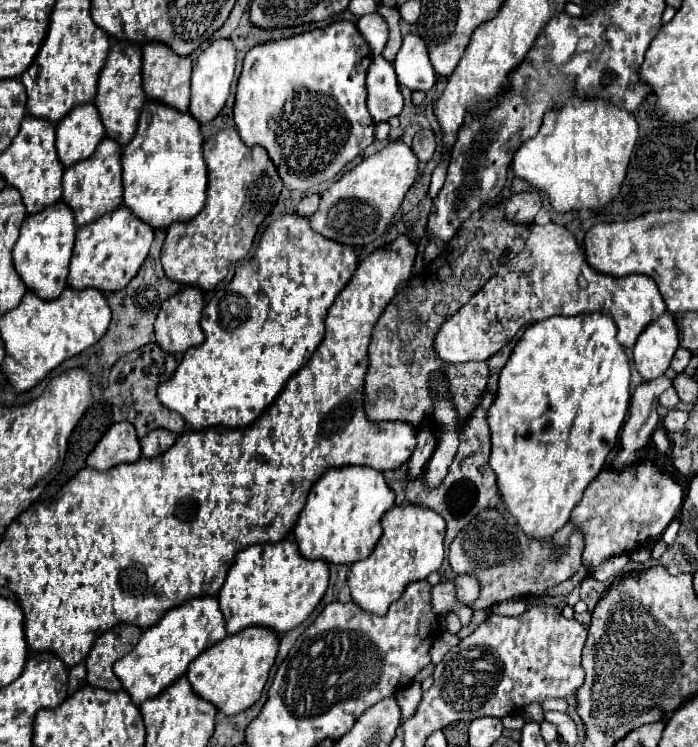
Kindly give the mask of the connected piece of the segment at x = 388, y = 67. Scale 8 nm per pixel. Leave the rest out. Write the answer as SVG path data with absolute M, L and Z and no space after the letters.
M381 55L373 57L367 71L367 107L375 123L389 121L403 109L403 95L393 71L393 65Z

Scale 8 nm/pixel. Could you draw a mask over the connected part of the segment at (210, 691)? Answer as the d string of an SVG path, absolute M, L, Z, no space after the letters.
M257 625L245 627L239 633L227 635L223 641L211 645L197 659L193 659L187 669L187 679L191 681L191 687L197 691L197 695L203 695L203 699L217 705L217 709L225 715L241 713L261 697L277 651L279 635L273 629Z

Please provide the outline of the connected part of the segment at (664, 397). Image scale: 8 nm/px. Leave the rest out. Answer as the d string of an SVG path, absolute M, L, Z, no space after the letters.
M669 387L665 393L661 393L659 403L661 403L663 407L667 407L667 409L675 409L675 405L679 403L679 395L677 395L677 391L675 391L673 387Z

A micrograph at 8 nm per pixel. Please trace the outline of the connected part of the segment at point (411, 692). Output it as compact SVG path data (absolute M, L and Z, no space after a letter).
M411 683L409 687L405 689L399 689L395 693L397 697L397 703L399 703L399 709L401 709L401 719L411 719L417 711L417 705L421 701L421 685L419 683Z

